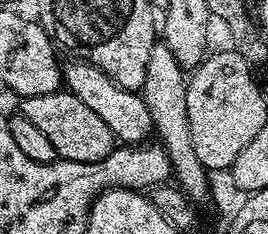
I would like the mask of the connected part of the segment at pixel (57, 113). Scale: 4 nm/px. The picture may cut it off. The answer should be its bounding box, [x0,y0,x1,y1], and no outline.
[19,90,115,164]

